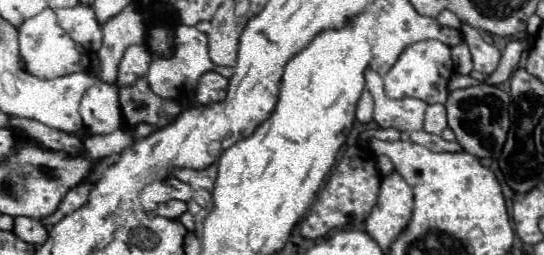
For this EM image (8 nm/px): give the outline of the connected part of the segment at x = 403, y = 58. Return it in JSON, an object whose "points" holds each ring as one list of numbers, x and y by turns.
{"points":[[423,40,407,46,393,68,383,76,385,92,391,98,419,98,427,104,445,104,447,100,447,80,453,74,451,48,439,40]]}

